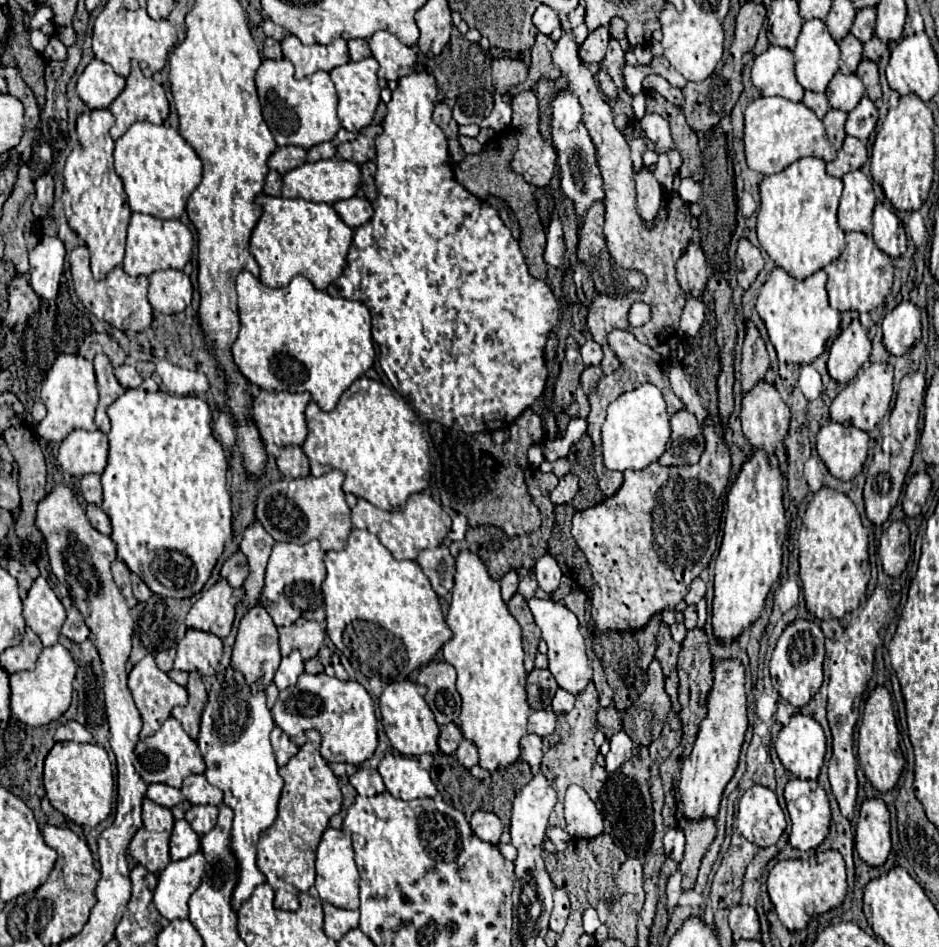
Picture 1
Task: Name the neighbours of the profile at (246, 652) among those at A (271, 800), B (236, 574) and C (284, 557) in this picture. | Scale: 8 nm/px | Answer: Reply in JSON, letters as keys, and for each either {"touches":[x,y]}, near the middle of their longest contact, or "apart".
{"A":{"touches":[245,681]},"B":"apart","C":{"touches":[269,615]}}

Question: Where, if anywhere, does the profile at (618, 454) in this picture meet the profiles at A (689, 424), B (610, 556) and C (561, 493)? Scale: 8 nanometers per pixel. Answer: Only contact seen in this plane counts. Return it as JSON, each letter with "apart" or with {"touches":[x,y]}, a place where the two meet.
{"A":{"touches":[669,438]},"B":{"touches":[640,469]},"C":"apart"}

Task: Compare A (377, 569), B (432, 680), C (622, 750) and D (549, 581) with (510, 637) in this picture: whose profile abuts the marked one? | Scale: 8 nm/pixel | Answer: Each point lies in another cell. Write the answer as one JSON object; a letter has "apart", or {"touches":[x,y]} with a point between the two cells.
{"A":{"touches":[450,631]},"B":{"touches":[456,688]},"C":"apart","D":"apart"}

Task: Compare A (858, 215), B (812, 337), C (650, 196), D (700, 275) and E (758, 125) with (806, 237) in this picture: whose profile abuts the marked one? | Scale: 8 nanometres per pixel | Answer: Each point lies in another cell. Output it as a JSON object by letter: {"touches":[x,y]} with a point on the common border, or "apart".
{"A":{"touches":[838,206]},"B":{"touches":[794,277]},"C":"apart","D":"apart","E":{"touches":[796,161]}}

